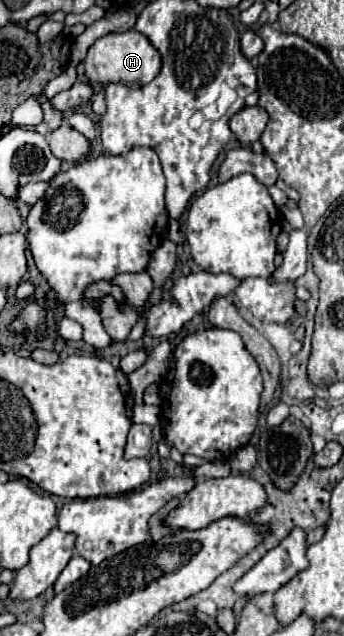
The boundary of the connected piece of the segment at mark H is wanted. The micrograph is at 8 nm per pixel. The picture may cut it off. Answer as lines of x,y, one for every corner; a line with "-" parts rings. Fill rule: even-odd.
127,30
123,34
107,34
103,38
97,38
95,44
89,48
85,58
85,74
91,84
147,84
151,82
161,70
161,54
159,50
149,42
147,36
143,36
137,30

